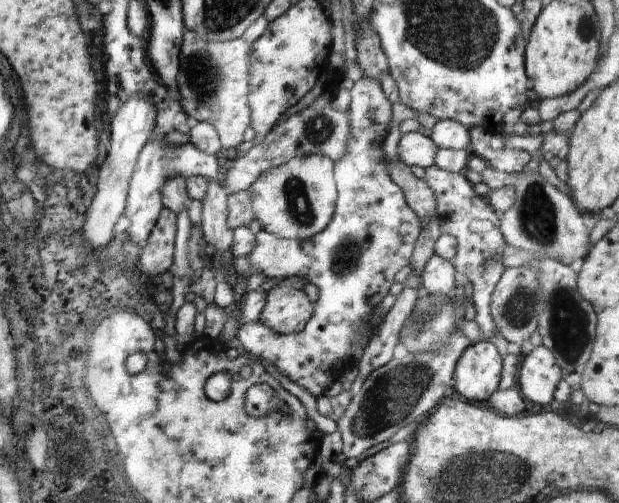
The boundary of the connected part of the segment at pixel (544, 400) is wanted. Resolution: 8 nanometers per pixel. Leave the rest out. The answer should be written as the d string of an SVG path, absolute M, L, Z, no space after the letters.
M542 344L530 351L520 364L517 383L522 395L536 405L553 403L554 390L561 380L561 369L552 352Z

